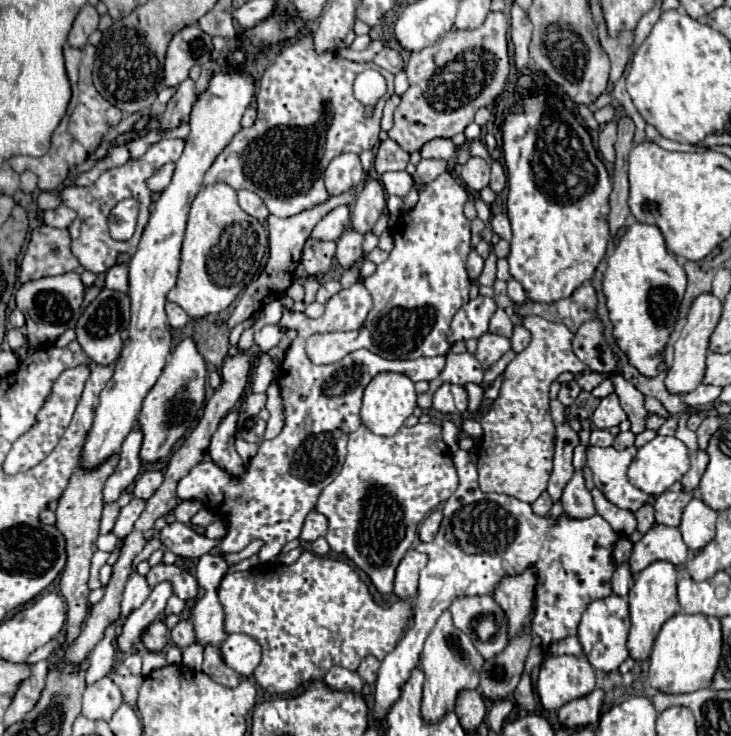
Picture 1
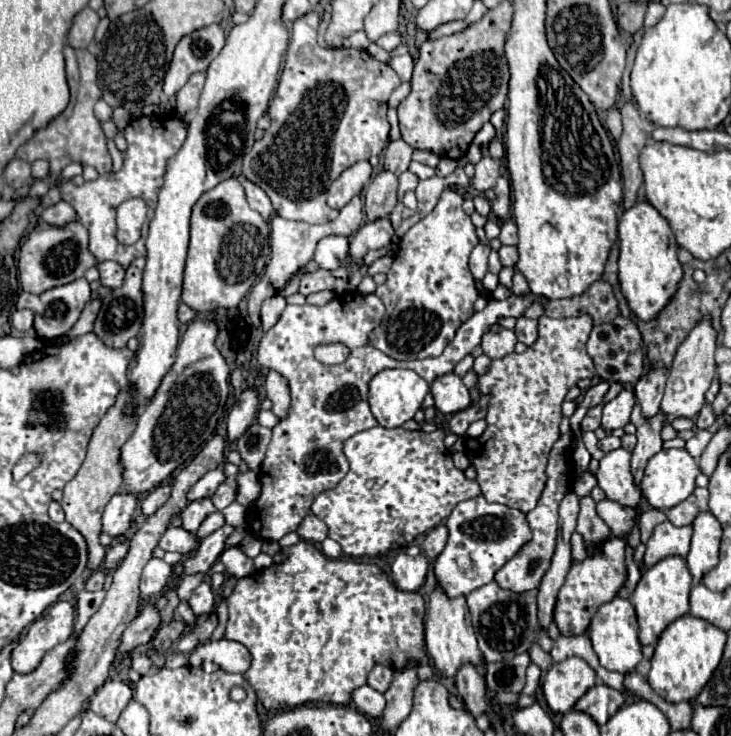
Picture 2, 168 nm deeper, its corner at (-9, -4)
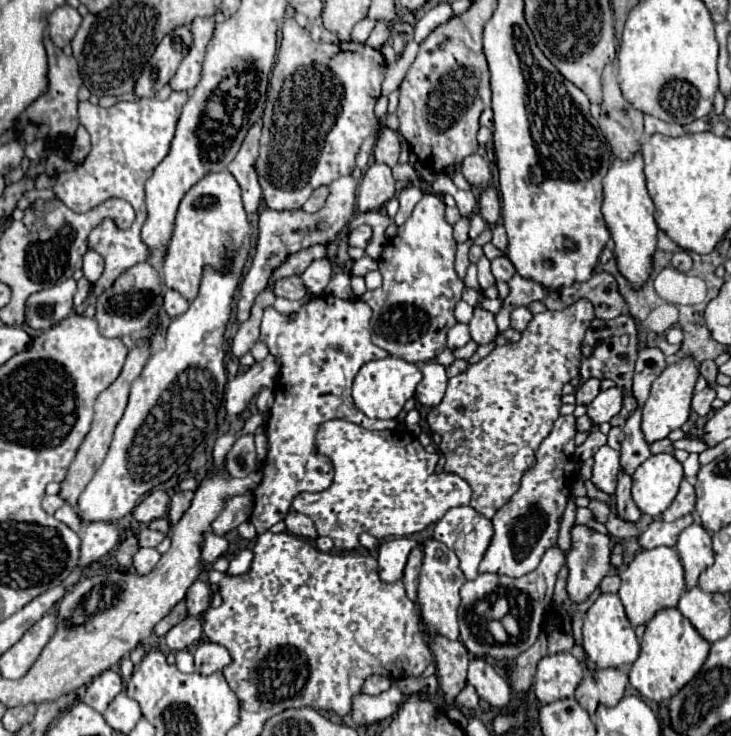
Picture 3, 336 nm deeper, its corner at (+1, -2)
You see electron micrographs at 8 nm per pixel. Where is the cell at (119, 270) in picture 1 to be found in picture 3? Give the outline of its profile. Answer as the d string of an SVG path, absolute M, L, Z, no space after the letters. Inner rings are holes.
M87 250L83 256L83 272L89 282L97 282L103 272L103 258L95 250Z

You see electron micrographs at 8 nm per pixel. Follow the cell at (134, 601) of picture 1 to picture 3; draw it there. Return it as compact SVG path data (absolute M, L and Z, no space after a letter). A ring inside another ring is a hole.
M139 548L133 558L133 566L139 574L149 574L155 568L155 564L159 562L159 558L161 558L161 554L155 548Z

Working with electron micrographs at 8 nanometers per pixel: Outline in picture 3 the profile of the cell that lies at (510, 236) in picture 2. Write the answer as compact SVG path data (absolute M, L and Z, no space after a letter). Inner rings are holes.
M501 224L493 226L493 240L491 240L499 250L507 250L507 234L505 234L505 228Z

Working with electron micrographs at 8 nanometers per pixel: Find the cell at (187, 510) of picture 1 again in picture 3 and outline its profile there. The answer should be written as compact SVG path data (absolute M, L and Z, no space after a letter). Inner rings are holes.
M177 490L175 496L171 498L171 504L169 504L169 520L171 524L175 524L183 512L191 506L191 500L193 500L193 490Z

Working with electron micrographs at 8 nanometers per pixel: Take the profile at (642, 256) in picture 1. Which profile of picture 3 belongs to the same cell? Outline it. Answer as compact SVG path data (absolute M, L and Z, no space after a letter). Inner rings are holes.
M639 152L629 160L615 158L611 162L611 168L603 178L603 194L605 194L603 216L611 232L611 238L615 242L615 256L617 256L619 270L629 282L633 282L635 288L639 288L651 272L651 258L653 258L651 254L655 252L657 232L659 232L653 218L655 206L645 186L643 158Z

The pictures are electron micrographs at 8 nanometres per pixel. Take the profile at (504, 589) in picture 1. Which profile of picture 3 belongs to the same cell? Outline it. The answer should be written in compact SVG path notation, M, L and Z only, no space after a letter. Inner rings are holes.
M559 416L551 434L541 442L537 450L535 466L529 468L513 498L491 518L493 538L479 564L479 572L493 572L505 576L525 576L535 570L543 558L547 546L557 544L561 516L571 496L571 484L575 478L575 416Z

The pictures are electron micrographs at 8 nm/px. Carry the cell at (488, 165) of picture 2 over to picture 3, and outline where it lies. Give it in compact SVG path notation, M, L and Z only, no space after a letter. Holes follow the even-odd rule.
M471 154L463 160L461 164L461 172L467 178L469 184L473 186L481 186L487 184L491 180L491 170L489 170L489 162L487 158L483 158L481 154Z

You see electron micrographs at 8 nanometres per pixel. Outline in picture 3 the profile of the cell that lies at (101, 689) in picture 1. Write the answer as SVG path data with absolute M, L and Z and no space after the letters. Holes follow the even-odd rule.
M105 670L99 676L95 676L89 686L85 686L81 694L81 702L95 708L97 712L105 712L109 702L123 690L123 684L121 686L119 684L121 684L121 676L115 670Z

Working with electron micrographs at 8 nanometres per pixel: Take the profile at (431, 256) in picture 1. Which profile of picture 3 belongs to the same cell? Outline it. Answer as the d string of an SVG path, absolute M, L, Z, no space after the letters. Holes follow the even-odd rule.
M425 194L407 222L397 228L391 248L385 248L379 258L383 286L367 290L361 296L361 300L373 308L371 330L373 342L379 348L413 364L435 360L435 356L447 348L447 332L457 324L453 308L465 288L453 268L455 248L453 228L445 222L443 200L435 194ZM385 288L391 288L389 294Z

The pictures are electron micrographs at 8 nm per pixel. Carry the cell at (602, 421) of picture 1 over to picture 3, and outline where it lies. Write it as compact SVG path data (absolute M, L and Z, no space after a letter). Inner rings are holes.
M617 386L609 390L601 390L597 398L587 406L587 414L595 424L609 422L615 414L619 414L621 400L623 400L623 390Z

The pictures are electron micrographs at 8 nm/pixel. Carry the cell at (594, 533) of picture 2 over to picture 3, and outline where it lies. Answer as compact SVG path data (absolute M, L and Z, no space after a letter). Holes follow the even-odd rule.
M573 526L571 552L567 556L567 592L573 604L581 604L599 586L611 570L609 566L609 536L589 530L587 526Z

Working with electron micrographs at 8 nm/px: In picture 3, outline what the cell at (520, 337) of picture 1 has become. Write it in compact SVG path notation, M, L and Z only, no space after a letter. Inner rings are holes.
M517 306L517 308L513 308L513 312L511 312L511 328L515 328L517 332L523 332L523 330L527 328L527 324L531 322L531 318L533 318L533 314L531 314L529 308Z

